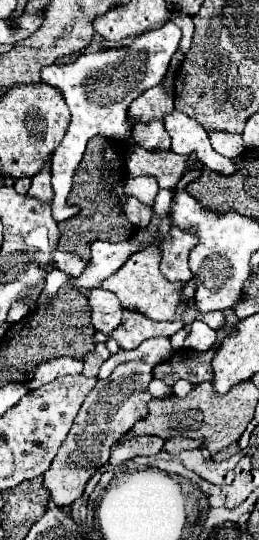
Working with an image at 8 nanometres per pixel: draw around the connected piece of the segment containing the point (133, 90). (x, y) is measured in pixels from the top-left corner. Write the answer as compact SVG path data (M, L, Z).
M168 20L162 28L150 30L146 34L138 36L126 48L86 52L86 54L80 54L72 64L50 64L50 66L42 68L42 72L40 72L42 82L62 90L66 106L70 108L70 114L72 114L70 126L52 156L54 200L50 206L52 206L52 214L54 214L56 222L74 218L80 212L80 208L70 206L66 202L66 198L72 188L74 170L80 164L82 154L86 150L86 142L96 134L102 134L102 136L114 138L114 140L130 138L132 122L128 120L128 108L148 88L152 88L164 80L164 76L168 72L170 58L178 50L180 38L182 38L180 28L172 20Z

